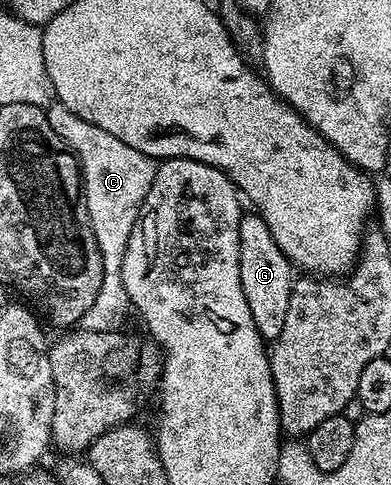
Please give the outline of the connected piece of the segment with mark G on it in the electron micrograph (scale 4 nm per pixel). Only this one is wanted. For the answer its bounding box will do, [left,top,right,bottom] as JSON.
[239,211,293,343]

